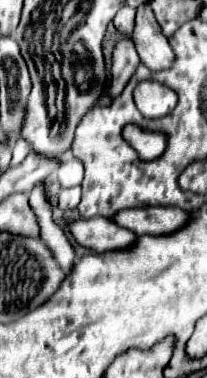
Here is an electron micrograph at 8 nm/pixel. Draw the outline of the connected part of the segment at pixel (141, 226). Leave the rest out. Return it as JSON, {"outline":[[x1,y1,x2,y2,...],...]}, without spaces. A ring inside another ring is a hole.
{"outline":[[149,207,149,209,125,209,111,217,113,223,133,231,135,235,167,235,189,219,187,211,169,207]]}

